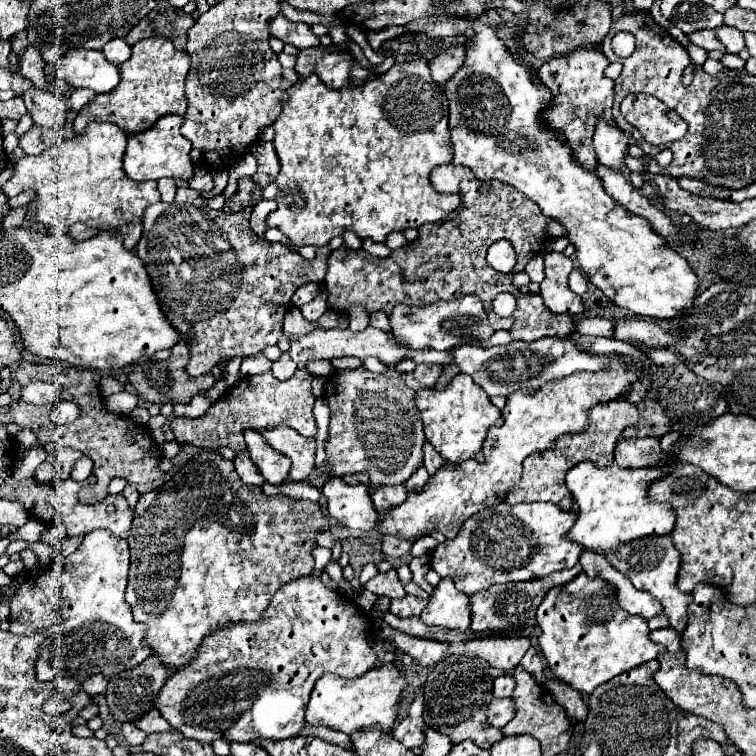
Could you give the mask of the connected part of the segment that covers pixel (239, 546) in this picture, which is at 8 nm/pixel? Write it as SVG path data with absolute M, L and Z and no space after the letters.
M201 450L195 458L187 460L165 486L139 496L139 502L135 506L133 524L131 524L131 530L127 536L127 544L131 550L131 570L129 570L129 584L127 584L125 600L131 604L133 618L137 622L147 622L149 628L147 628L145 642L157 652L161 662L171 666L171 668L181 668L195 658L195 650L201 644L203 636L217 630L219 626L225 626L227 622L259 620L261 612L269 606L271 596L275 594L275 590L281 584L295 580L295 578L301 578L301 576L309 576L313 572L311 552L317 548L317 536L325 534L325 532L331 532L331 522L329 522L329 516L323 514L323 510L317 502L293 500L285 494L265 496L259 486L247 486L245 482L241 482L241 478L235 474L235 466L231 460L225 460L217 450Z

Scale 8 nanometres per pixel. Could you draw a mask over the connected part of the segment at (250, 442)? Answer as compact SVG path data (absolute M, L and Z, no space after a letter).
M245 430L243 434L245 434L247 450L249 450L251 458L255 460L259 472L265 476L265 480L275 486L287 482L289 470L291 470L291 460L287 456L279 454L277 450L273 450L271 446L267 446L261 432Z

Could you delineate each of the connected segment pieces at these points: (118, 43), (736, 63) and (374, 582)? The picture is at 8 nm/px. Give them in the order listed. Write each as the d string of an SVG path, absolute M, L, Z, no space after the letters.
M115 38L107 42L107 46L103 46L103 54L107 60L115 64L123 64L131 56L131 46L123 38Z
M725 54L723 58L721 58L721 64L727 68L727 70L743 70L743 66L745 66L745 62L737 56L737 54Z
M389 570L385 574L379 572L375 578L371 578L365 584L365 588L377 596L387 596L387 598L403 598L405 596L405 590L397 576L397 570Z

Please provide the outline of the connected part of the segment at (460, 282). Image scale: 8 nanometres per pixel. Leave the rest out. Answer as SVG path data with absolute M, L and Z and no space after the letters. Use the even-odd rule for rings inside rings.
M435 166L435 170L431 170L431 184L435 190L457 192L461 196L459 210L443 222L421 226L417 240L393 250L387 258L375 258L365 250L351 250L347 246L333 250L327 260L327 274L323 280L329 294L327 306L347 314L353 304L361 304L367 314L385 312L389 316L397 304L423 306L437 300L453 300L473 294L485 304L491 326L495 330L509 330L513 340L533 342L543 336L565 338L571 334L571 316L549 312L539 294L524 294L511 284L513 274L523 272L525 264L535 254L543 252L545 240L549 238L547 226L551 218L544 216L539 206L524 194L519 194L516 188L503 182L479 182L479 178L471 178L471 170L465 166ZM501 238L509 240L517 254L517 264L509 274L493 270L485 260L487 248ZM499 292L511 292L517 298L517 310L511 318L499 318L491 310L491 302Z

